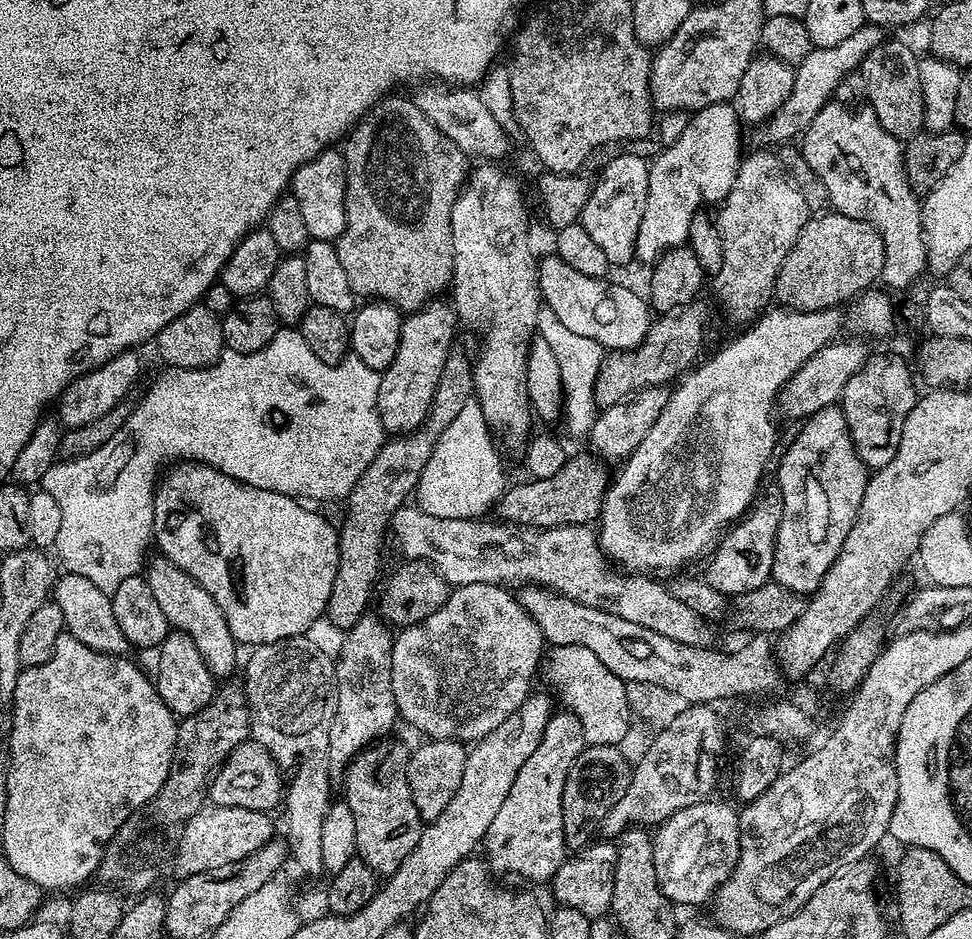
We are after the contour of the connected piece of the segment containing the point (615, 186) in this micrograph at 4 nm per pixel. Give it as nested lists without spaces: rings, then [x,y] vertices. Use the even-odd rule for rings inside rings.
[[[622,154],[618,158],[607,161],[603,165],[604,177],[595,181],[590,198],[582,210],[579,223],[594,238],[606,254],[609,265],[633,263],[636,255],[636,245],[641,243],[640,227],[646,224],[646,198],[650,178],[648,170],[650,164],[644,156]]]

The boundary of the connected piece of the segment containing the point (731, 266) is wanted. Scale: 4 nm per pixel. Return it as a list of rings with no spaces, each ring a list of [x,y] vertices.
[[[772,150],[764,151],[768,152],[752,152],[749,156],[747,153],[741,159],[734,186],[719,205],[720,217],[716,220],[724,261],[716,272],[716,281],[712,288],[716,291],[716,300],[720,303],[721,310],[736,324],[747,325],[755,321],[769,307],[768,299],[773,299],[776,276],[780,273],[782,262],[786,262],[786,254],[790,254],[794,242],[798,242],[798,234],[810,218],[806,198],[802,198],[796,183],[782,166],[779,155]]]

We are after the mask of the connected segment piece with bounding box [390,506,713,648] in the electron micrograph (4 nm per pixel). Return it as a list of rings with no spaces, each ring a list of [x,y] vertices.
[[[405,506],[392,515],[390,536],[396,539],[400,547],[401,557],[408,560],[424,560],[440,573],[449,586],[470,586],[471,584],[499,584],[501,586],[539,586],[551,588],[561,596],[577,600],[591,608],[601,608],[607,612],[618,614],[618,618],[626,618],[630,622],[638,622],[638,626],[646,626],[646,630],[654,630],[654,634],[666,634],[674,642],[682,642],[686,646],[707,648],[713,643],[712,626],[703,620],[690,606],[684,605],[674,598],[671,587],[667,583],[659,584],[659,579],[646,574],[625,574],[617,570],[604,555],[597,533],[583,524],[554,526],[553,528],[526,528],[518,524],[488,521],[488,518],[463,520],[462,518],[434,518],[431,514],[421,512],[416,506]]]

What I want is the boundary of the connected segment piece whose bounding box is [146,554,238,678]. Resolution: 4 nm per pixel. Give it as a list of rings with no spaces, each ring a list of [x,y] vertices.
[[[159,554],[147,561],[146,579],[169,625],[175,631],[185,632],[193,640],[198,646],[198,654],[202,654],[202,662],[206,662],[213,677],[231,677],[228,675],[236,668],[238,645],[234,634],[230,634],[230,626],[226,626],[226,618],[222,618],[222,610],[218,610],[218,602],[214,602],[214,598],[210,598],[210,594],[206,594],[206,590],[202,590],[186,570],[174,566],[174,562]]]

